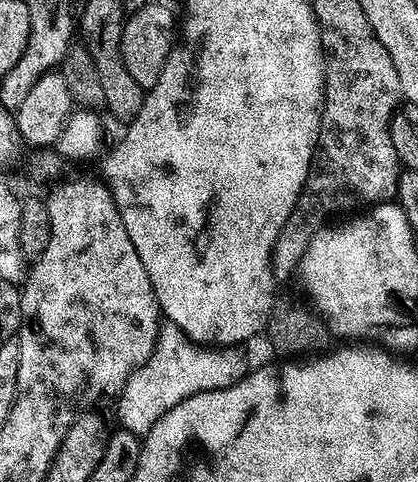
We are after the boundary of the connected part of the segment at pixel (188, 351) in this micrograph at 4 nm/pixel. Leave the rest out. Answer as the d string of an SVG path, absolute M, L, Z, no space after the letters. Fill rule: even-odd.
M162 323L157 329L157 341L151 353L143 363L134 368L127 382L122 386L117 400L117 420L124 431L144 438L179 402L191 398L207 390L223 390L227 386L235 386L247 375L245 356L237 346L206 346L198 342L185 329Z

